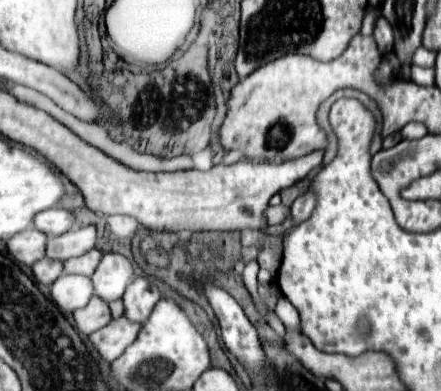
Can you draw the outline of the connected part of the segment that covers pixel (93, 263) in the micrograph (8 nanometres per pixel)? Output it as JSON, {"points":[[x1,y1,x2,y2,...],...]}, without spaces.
{"points":[[90,249,84,255,76,259,64,261,64,273,78,273,78,275,92,275,102,259,102,253,98,249]]}

